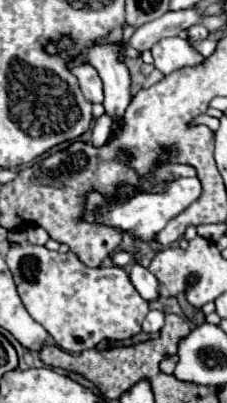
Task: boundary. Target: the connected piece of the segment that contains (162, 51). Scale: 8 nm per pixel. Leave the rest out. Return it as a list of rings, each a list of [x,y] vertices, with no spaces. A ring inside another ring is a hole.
[[[171,37],[171,39],[159,41],[151,49],[151,53],[155,57],[155,67],[163,75],[169,75],[183,67],[197,67],[205,61],[205,57],[195,47],[191,47],[187,39],[181,39],[181,37]]]

